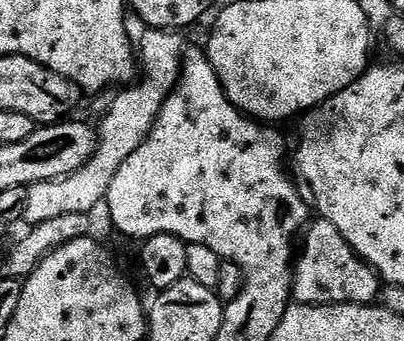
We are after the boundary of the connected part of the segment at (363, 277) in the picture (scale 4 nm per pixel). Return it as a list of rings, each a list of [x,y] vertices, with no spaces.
[[[314,218],[307,223],[304,229],[304,237],[306,241],[301,241],[300,251],[297,253],[296,259],[292,264],[294,274],[294,283],[292,285],[292,300],[296,304],[374,304],[382,295],[384,281],[379,276],[377,270],[364,262],[356,254],[356,250],[352,250],[352,246],[348,246],[346,239],[340,234],[340,230],[336,230],[336,226],[332,226],[332,222],[321,218]]]

